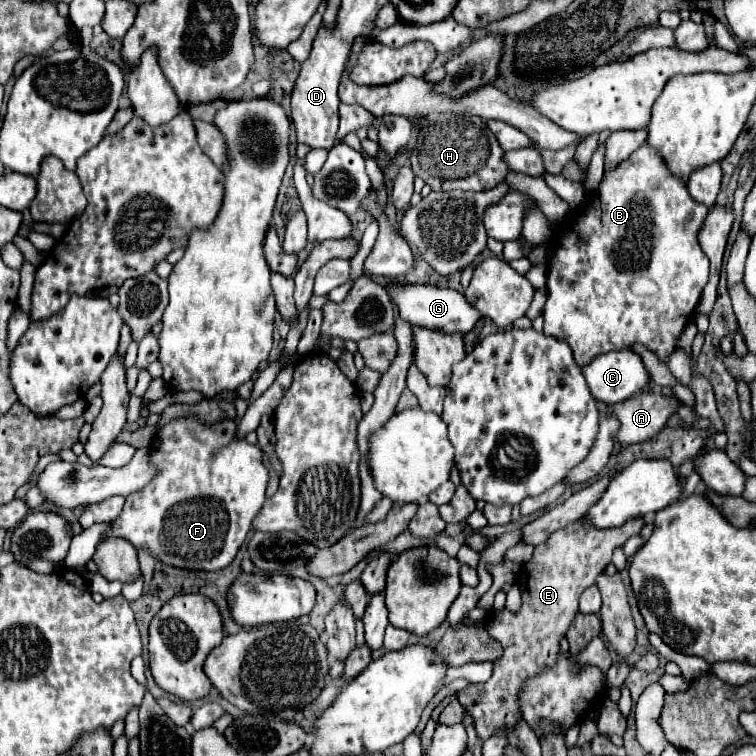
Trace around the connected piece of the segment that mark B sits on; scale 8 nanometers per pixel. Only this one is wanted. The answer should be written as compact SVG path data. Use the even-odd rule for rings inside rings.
M647 143L641 145L641 149L637 149L625 161L621 161L621 165L617 165L617 169L605 171L599 187L587 197L587 201L583 203L579 213L573 211L565 219L565 223L561 223L561 231L559 231L559 225L555 225L553 239L549 239L549 243L547 243L549 251L551 251L551 259L547 265L547 303L543 309L543 319L545 319L543 331L547 335L553 335L553 337L567 341L569 347L573 349L575 361L581 367L585 365L583 361L589 363L599 353L613 351L613 349L625 349L625 347L631 347L633 343L643 343L645 347L655 351L663 363L667 363L667 357L675 351L675 339L681 333L681 329L687 325L689 315L695 311L695 305L699 303L701 291L703 291L707 277L709 277L709 259L705 257L705 253L701 251L701 247L697 243L697 233L699 233L705 217L707 217L707 207L691 199L685 181L669 171L663 157L651 145L647 145Z

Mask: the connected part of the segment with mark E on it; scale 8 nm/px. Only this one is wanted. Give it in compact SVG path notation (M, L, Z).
M633 517L625 525L617 529L589 529L589 525L581 525L581 519L569 523L549 539L535 547L533 557L523 565L525 571L519 573L521 587L521 603L523 607L517 613L507 609L493 611L485 623L489 637L493 637L503 647L503 655L493 661L493 675L487 683L467 685L457 693L457 699L475 721L477 735L485 741L493 735L493 731L501 725L513 725L519 713L517 693L521 691L527 677L537 675L541 665L553 665L561 651L561 639L565 637L573 617L579 609L579 595L583 589L595 583L597 575L611 563L611 553L617 545L623 545L631 535L641 533L647 525L643 517Z

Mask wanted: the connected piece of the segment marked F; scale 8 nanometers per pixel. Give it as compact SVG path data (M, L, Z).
M181 417L163 425L151 443L153 461L161 465L161 473L157 473L145 489L127 497L121 515L113 519L101 539L123 537L133 547L153 553L161 563L193 573L225 569L243 545L255 513L263 507L269 483L269 473L261 463L261 449L233 435L233 427L237 427L237 423L231 419L205 425L199 417Z

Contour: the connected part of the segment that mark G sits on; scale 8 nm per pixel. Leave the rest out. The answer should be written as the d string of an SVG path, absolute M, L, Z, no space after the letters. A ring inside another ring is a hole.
M407 285L407 287L389 287L389 297L391 301L397 303L399 315L407 321L411 321L417 327L441 331L441 333L469 333L477 321L481 319L481 313L473 309L463 293L449 289L449 287L435 287L435 285Z

